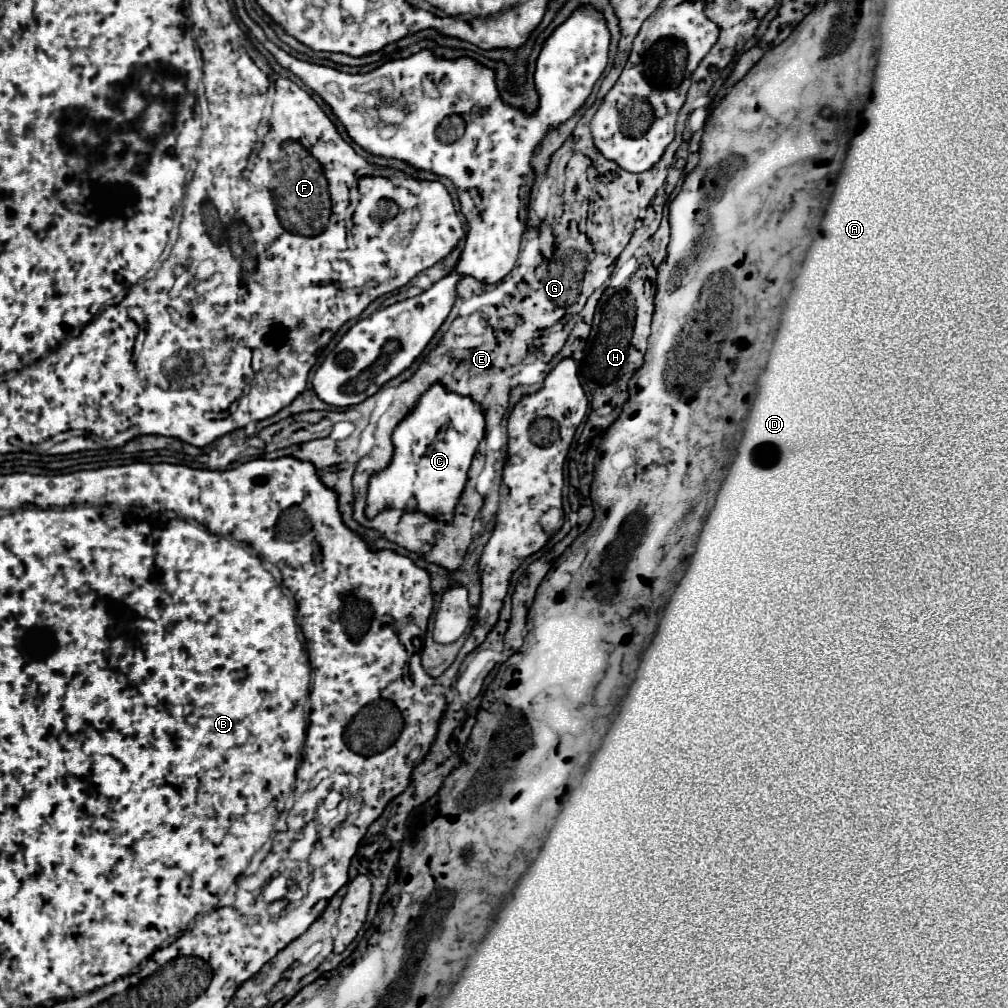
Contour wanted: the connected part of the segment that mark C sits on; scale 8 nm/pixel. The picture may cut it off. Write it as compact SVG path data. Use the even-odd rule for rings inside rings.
M433 384L419 398L417 408L395 428L393 460L383 472L371 478L365 514L373 518L385 508L399 508L409 512L421 510L429 516L449 522L465 488L467 470L483 434L485 418L479 406L469 396L459 396L447 392L441 384ZM449 430L453 432L443 434Z

